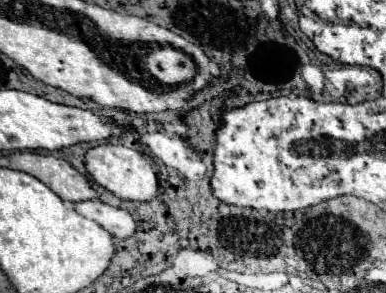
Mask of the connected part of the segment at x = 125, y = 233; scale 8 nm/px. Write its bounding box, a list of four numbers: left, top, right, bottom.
[75,201,137,239]

